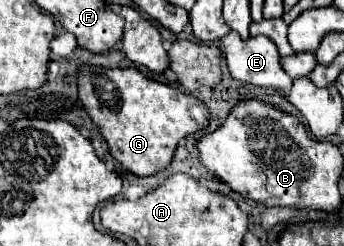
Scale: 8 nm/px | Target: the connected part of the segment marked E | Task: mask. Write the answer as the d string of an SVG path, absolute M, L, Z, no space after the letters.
M230 31L226 37L222 37L222 47L226 53L226 61L228 61L228 71L234 79L242 81L242 83L252 83L258 87L272 87L278 89L282 93L288 93L292 87L292 79L288 77L288 73L282 69L280 65L280 53L276 49L276 45L268 39L268 37L250 37L248 41L242 41L238 37L238 33Z

